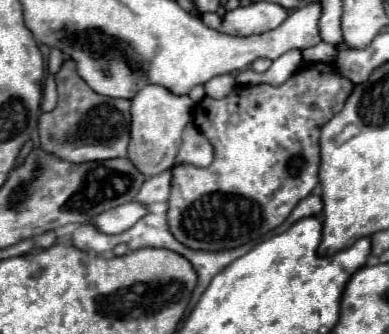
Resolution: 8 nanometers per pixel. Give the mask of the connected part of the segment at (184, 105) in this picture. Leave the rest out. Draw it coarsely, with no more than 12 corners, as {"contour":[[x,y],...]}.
{"contour":[[149,84],[131,100],[127,158],[173,168],[195,102]]}

